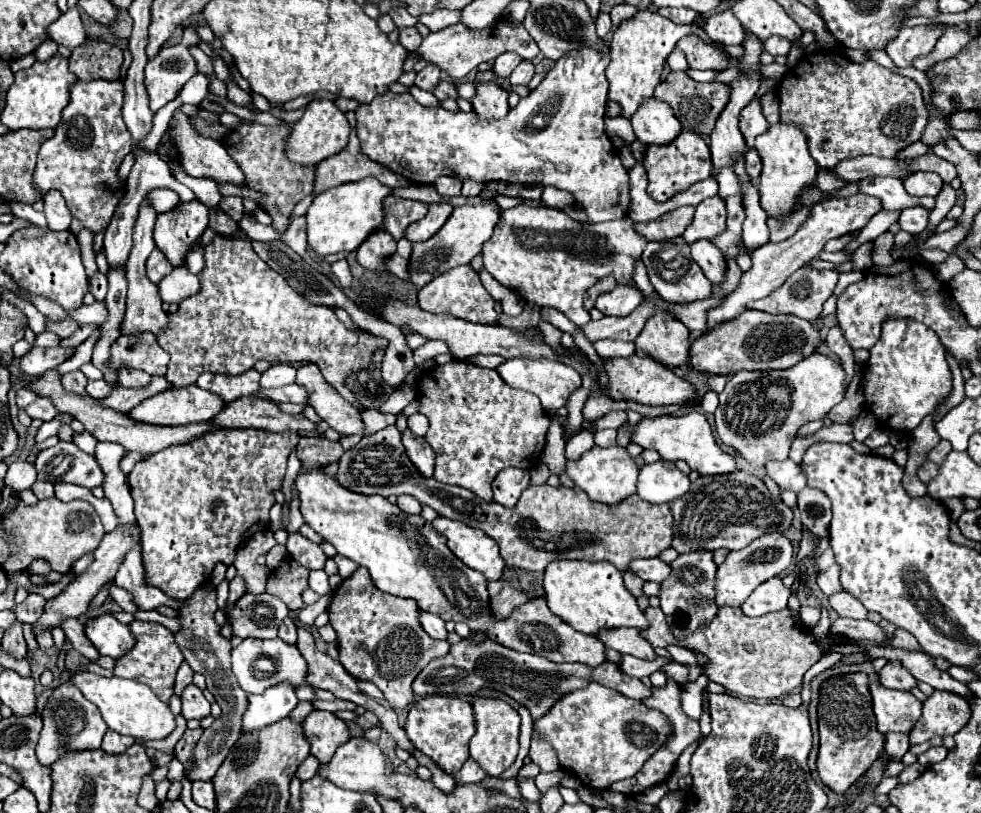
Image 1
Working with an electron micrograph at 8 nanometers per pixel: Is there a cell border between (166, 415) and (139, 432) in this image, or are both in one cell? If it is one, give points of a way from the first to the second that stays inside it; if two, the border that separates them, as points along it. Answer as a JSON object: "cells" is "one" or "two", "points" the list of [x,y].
{"cells":"two","points":[[129,413],[130,417],[133,417],[136,421],[163,426],[180,426],[213,421]]}

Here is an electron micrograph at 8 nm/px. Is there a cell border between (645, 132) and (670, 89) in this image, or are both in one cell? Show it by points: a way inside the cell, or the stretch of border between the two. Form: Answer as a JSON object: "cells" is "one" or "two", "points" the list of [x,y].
{"cells":"two","points":[[654,96],[659,102],[663,101],[670,105],[676,119],[682,124],[683,130]]}

